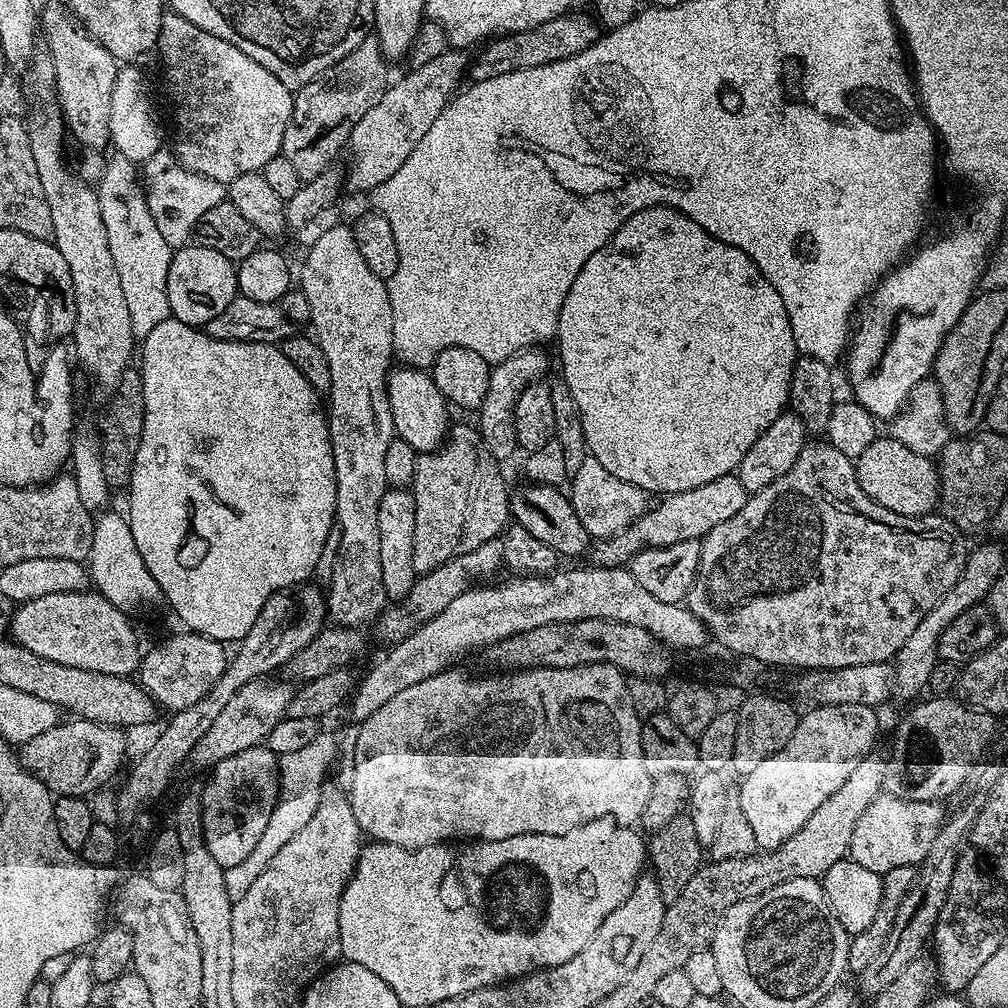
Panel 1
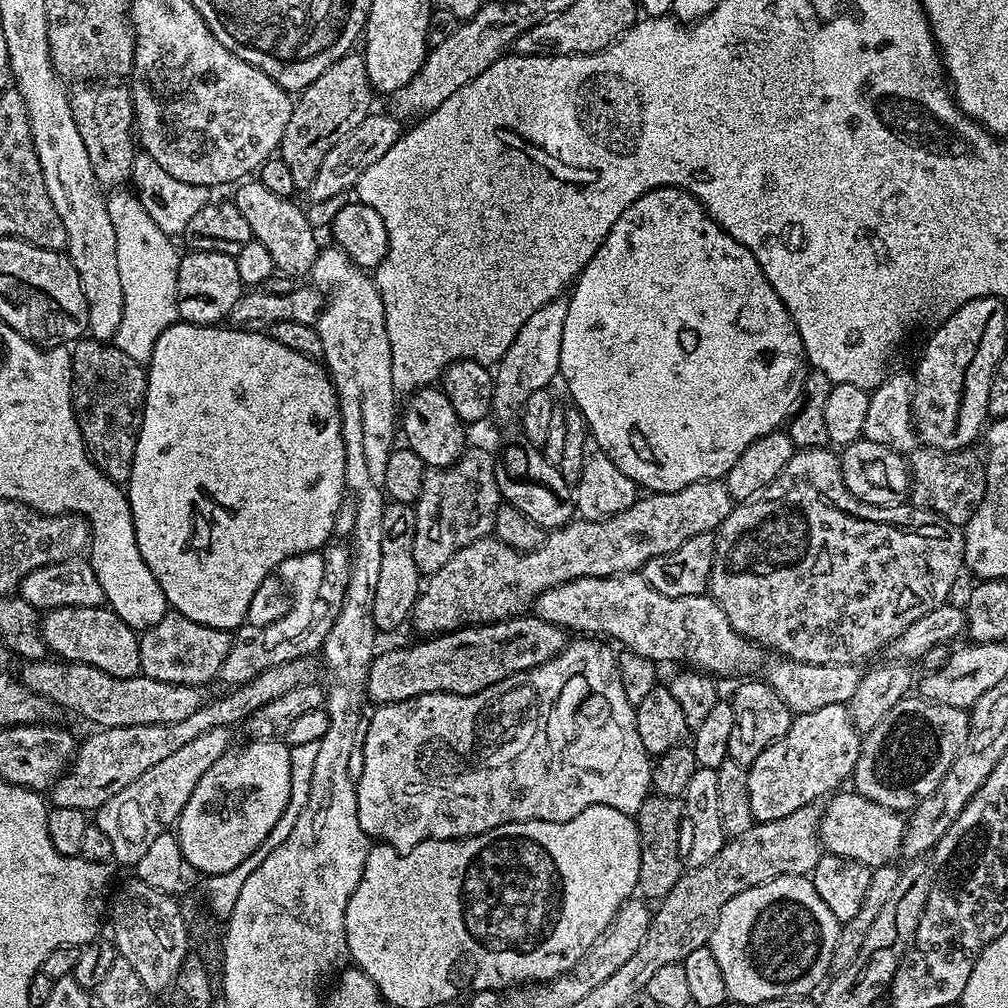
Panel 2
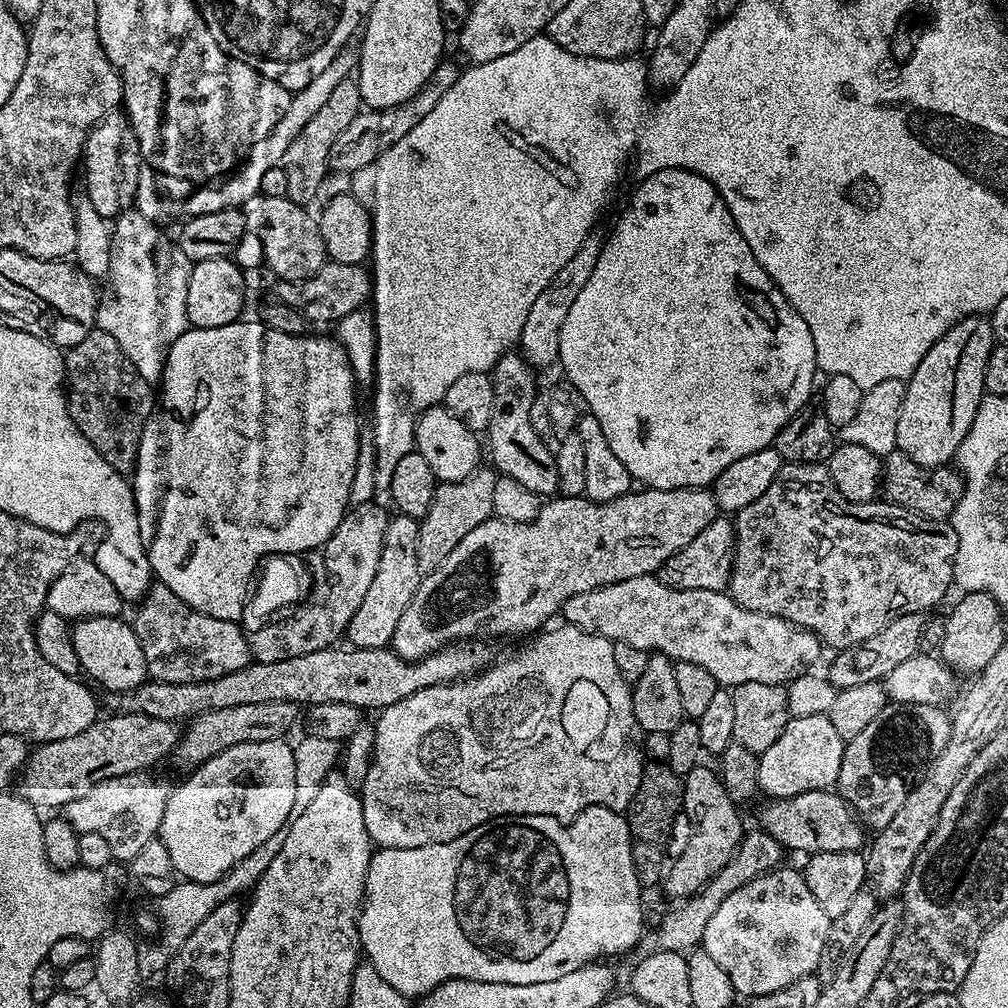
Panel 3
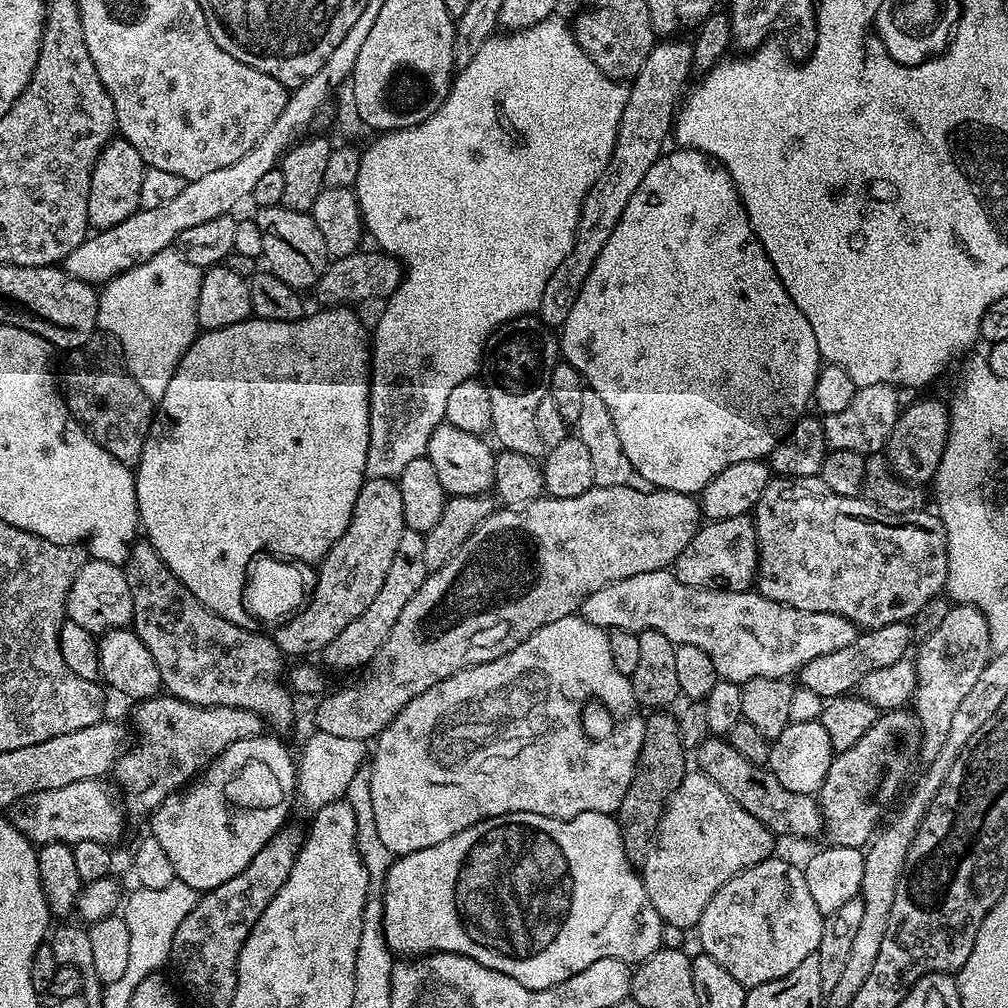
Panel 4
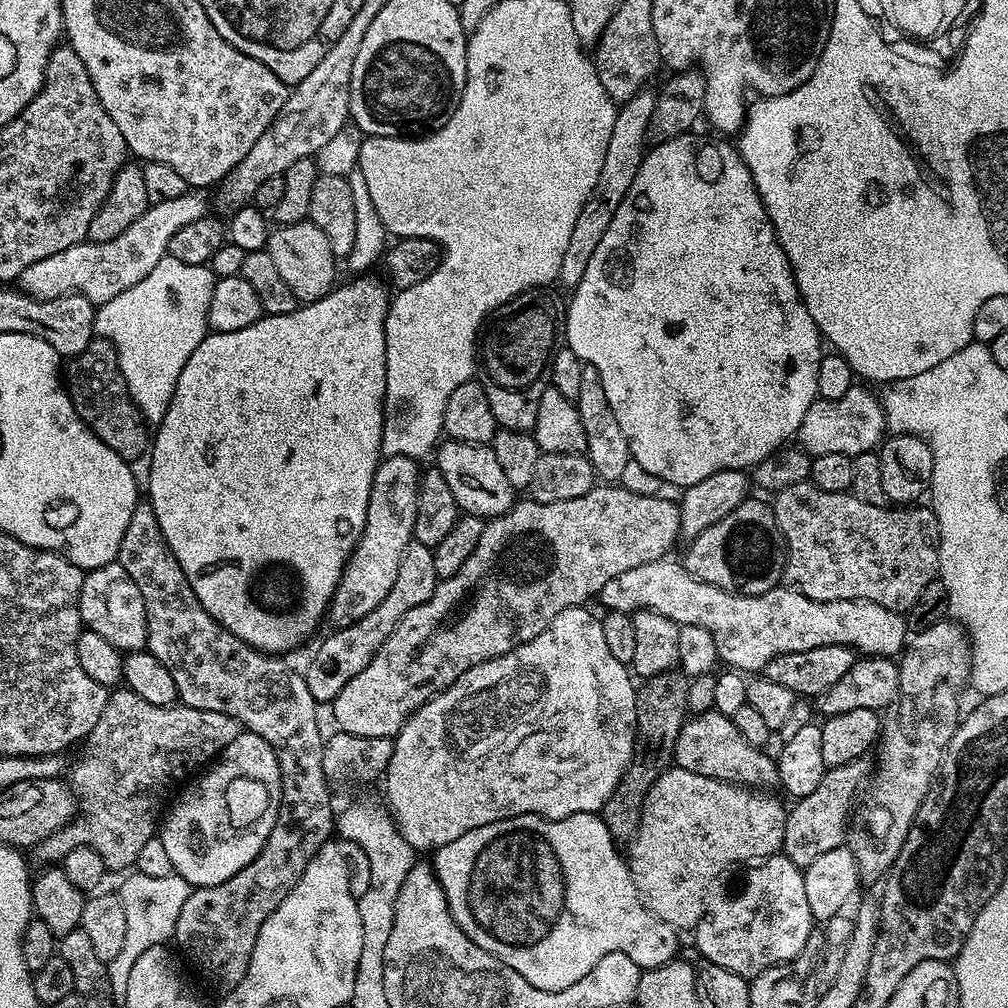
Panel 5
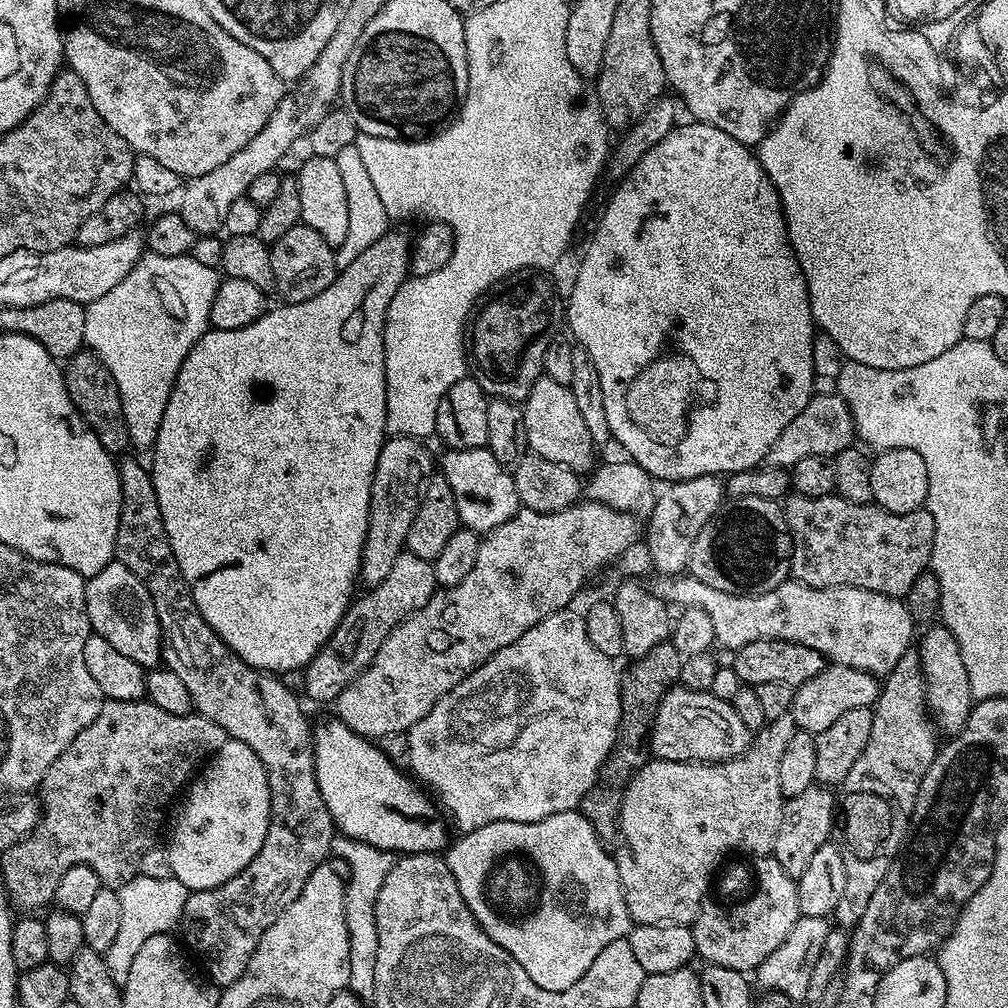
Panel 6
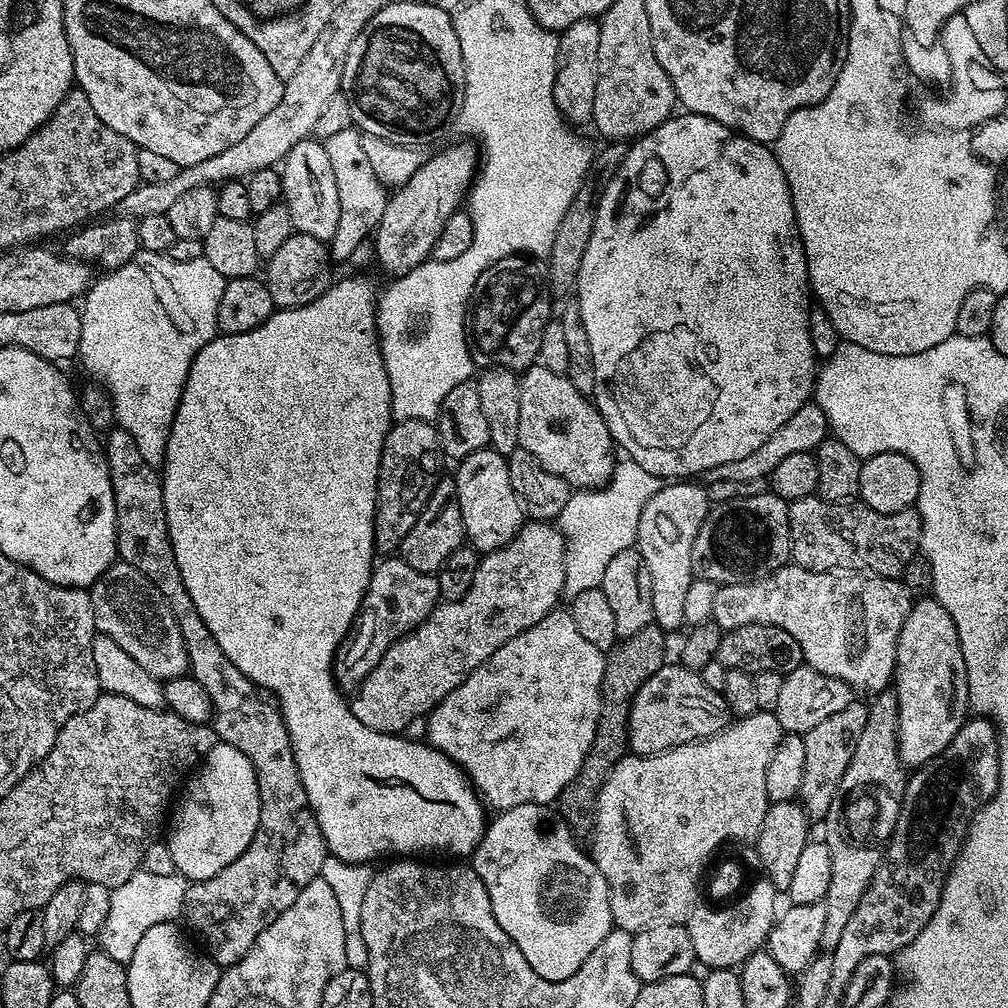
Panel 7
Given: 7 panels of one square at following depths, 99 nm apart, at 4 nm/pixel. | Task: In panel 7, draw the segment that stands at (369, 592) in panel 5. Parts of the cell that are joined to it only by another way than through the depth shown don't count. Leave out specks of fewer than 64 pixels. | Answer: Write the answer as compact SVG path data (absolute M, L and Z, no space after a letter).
M402 420L389 428L382 450L376 495L377 553L395 553L406 534L414 530L414 522L418 522L430 494L445 475L444 464L446 465L446 457L435 423L427 420Z

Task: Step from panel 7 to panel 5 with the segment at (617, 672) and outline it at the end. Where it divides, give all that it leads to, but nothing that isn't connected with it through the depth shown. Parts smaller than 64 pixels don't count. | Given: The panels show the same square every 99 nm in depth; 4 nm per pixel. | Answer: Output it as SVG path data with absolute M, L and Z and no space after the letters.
M673 670L657 676L649 676L639 685L636 693L636 738L638 741L636 750L632 763L622 774L616 789L610 794L602 809L603 822L610 830L613 840L617 842L627 841L633 835L644 793L660 777L661 772L673 763L674 742L689 715L686 702L688 682L689 677L683 672Z

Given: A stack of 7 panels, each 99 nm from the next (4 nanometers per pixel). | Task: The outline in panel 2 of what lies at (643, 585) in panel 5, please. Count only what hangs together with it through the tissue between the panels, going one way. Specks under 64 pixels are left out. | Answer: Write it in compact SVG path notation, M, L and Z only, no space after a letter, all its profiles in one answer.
M624 572L621 576L574 578L570 582L562 582L546 590L536 599L534 612L546 622L558 624L569 633L595 634L609 641L617 640L618 643L624 644L620 646L629 652L637 652L657 662L677 660L680 666L695 666L710 674L717 674L716 672L722 676L736 676L739 672L752 674L760 663L761 665L765 663L765 649L754 641L738 635L734 626L730 626L730 618L722 614L720 604L712 599L711 595L670 598L666 594L658 594L658 590L654 590L654 586L650 586L650 582L646 582L643 575L634 572Z

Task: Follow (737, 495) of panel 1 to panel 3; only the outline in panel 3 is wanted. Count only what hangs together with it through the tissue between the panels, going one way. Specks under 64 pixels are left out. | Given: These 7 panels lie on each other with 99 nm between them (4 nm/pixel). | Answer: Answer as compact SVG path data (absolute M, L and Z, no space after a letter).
M644 488L601 504L585 495L557 495L541 503L538 518L528 524L489 518L482 526L474 526L474 530L450 550L442 566L421 579L414 598L410 598L410 606L406 606L406 614L398 618L398 630L394 630L390 647L403 660L421 660L457 640L535 633L543 629L549 623L547 620L555 612L557 615L574 594L586 594L586 590L626 578L659 573L671 556L678 554L682 546L694 542L717 518L716 500L708 488Z

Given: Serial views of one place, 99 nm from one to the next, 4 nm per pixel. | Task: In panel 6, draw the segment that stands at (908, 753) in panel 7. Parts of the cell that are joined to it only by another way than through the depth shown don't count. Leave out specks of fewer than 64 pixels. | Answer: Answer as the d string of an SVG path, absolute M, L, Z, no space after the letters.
M943 626L931 628L929 627L929 632L918 640L920 665L924 675L924 700L928 703L928 714L935 727L941 733L955 734L964 729L968 715L972 713L974 697L970 690L970 677L966 675L966 662L962 662L962 650L951 630Z

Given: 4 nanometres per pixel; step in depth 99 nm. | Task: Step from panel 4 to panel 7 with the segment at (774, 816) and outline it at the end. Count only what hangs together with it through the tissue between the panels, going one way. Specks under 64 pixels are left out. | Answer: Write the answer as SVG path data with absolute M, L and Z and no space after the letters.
M666 662L642 684L628 715L628 747L638 756L656 756L727 728L728 704L723 692L710 690L703 675L679 662Z

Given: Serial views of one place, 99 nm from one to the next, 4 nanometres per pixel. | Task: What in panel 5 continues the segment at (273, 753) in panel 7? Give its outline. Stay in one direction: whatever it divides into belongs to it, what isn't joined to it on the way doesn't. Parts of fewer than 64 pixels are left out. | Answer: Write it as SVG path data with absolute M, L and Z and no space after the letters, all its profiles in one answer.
M147 502L137 503L133 513L130 514L130 522L126 525L126 532L122 534L122 546L120 547L118 562L122 566L122 570L126 570L126 574L130 574L134 586L138 586L138 594L142 594L142 602L146 606L146 634L148 635L148 642L146 645L147 651L152 652L154 658L158 658L158 662L162 662L162 666L166 666L166 670L170 670L170 678L174 678L174 686L176 687L179 703L186 705L187 708L214 710L218 714L226 714L230 718L234 718L240 723L240 727L243 731L258 734L258 738L262 738L262 742L268 744L270 750L276 755L278 766L280 767L280 786L278 789L278 803L276 805L276 821L270 830L270 838L266 838L266 842L262 846L260 853L254 858L254 862L250 862L250 866L238 870L238 874L234 874L234 878L230 878L226 882L218 882L218 886L193 888L190 898L186 898L186 902L182 906L182 914L178 914L178 922L176 923L174 944L178 952L178 947L180 947L181 953L179 952L179 955L183 957L186 964L186 959L188 959L189 965L187 964L187 967L189 969L192 967L193 970L196 971L197 978L200 979L206 987L213 988L217 994L232 992L234 986L238 986L238 982L242 982L242 978L246 978L246 970L250 966L250 954L254 950L254 942L258 938L258 930L262 930L262 922L266 922L266 918L270 918L270 914L274 914L274 910L278 910L278 906L282 906L282 898L286 898L286 894L290 894L290 890L294 890L294 886L298 882L298 878L302 878L302 870L306 870L310 858L314 858L314 854L318 854L318 850L322 845L329 843L330 837L334 832L334 808L332 812L332 796L328 793L330 782L325 778L324 771L322 770L322 754L324 753L325 737L323 735L320 736L320 724L316 721L318 705L314 698L314 694L310 694L310 686L306 686L303 675L301 675L297 669L295 672L295 670L284 661L287 659L281 658L276 654L262 653L254 646L242 642L242 638L230 634L230 630L226 630L222 627L221 624L205 610L202 606L202 602L198 602L198 598L194 594L194 590L190 586L190 582L186 578L182 566L178 566L178 558L174 558L170 546L166 546L166 538L162 538L162 528L158 526L158 520L154 518L154 510L151 504Z

